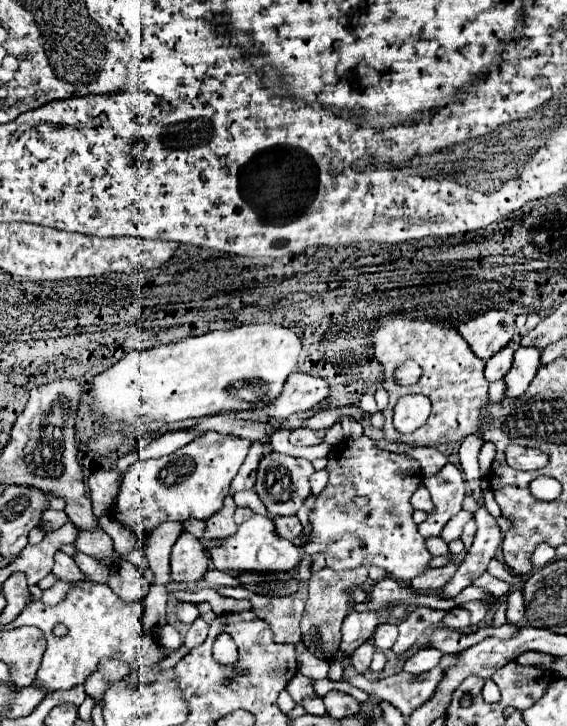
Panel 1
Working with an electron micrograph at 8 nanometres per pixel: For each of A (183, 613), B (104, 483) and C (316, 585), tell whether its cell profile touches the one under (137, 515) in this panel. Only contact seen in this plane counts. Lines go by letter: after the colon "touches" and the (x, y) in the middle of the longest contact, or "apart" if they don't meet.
A: apart
B: touches (117, 495)
C: apart

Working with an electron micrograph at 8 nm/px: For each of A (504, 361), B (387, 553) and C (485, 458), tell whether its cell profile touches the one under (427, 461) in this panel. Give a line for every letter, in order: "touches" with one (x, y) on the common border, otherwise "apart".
A: apart
B: touches (403, 454)
C: apart

